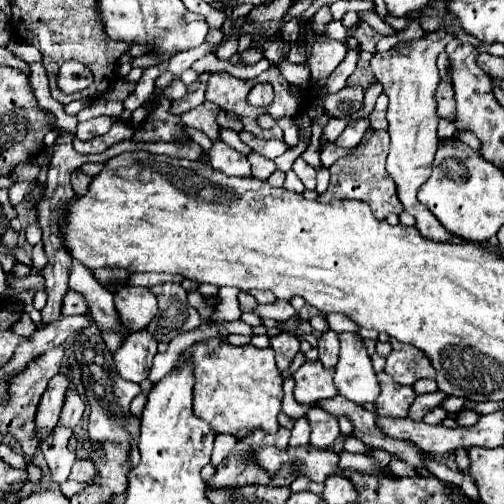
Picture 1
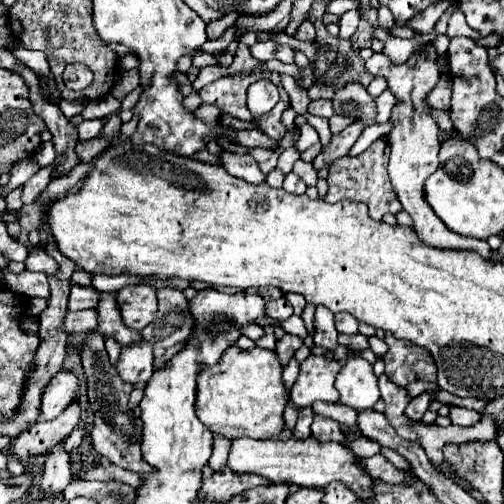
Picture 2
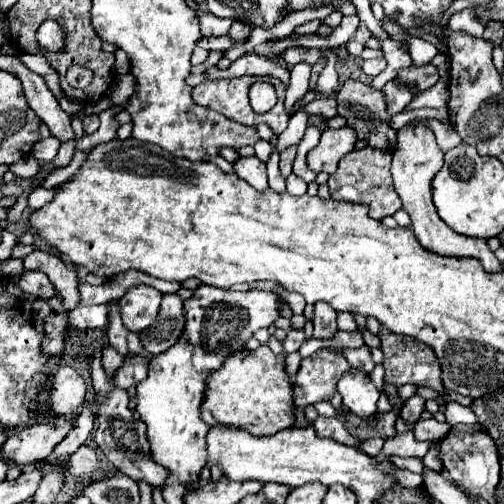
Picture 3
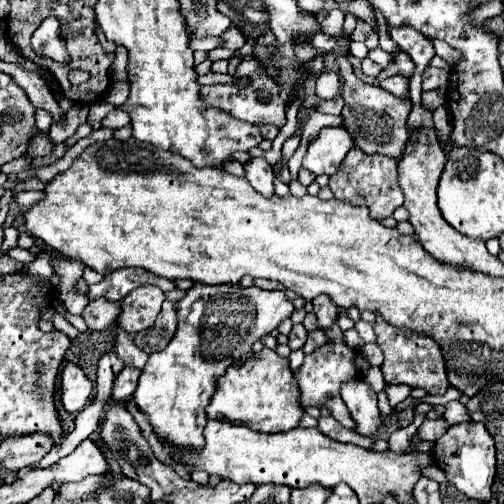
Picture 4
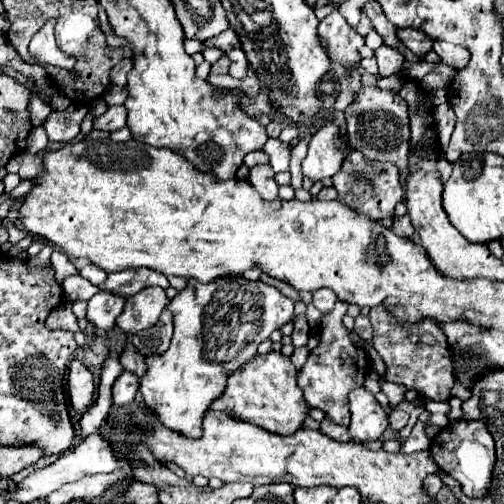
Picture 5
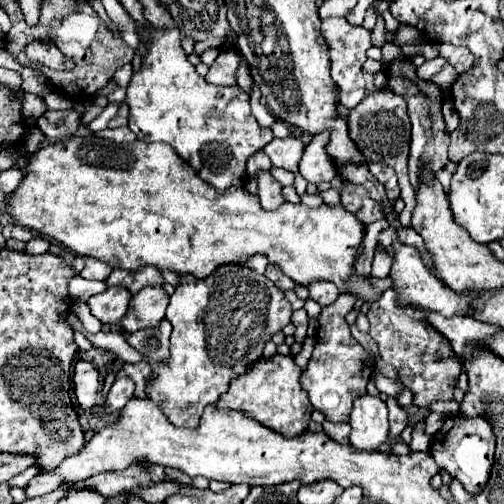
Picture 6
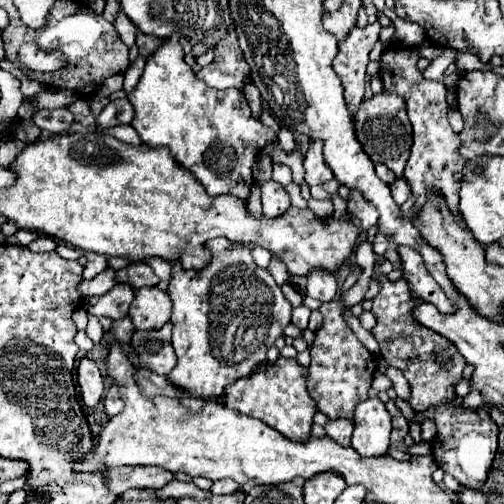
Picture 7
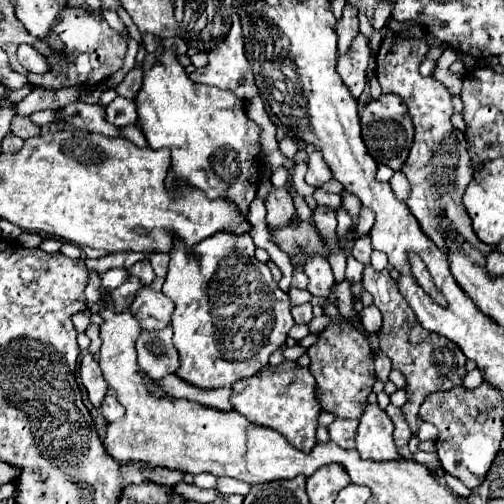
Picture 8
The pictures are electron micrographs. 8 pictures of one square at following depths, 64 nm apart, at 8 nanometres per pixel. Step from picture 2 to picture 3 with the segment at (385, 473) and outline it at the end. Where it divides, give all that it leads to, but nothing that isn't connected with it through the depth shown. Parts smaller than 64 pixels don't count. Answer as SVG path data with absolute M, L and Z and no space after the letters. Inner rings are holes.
M410 430L404 433L397 433L395 437L386 439L381 452L376 458L382 461L391 455L401 455L422 459L431 447L426 442L416 441L413 431ZM394 472L396 481L403 488L415 488L422 484L422 476L411 472Z

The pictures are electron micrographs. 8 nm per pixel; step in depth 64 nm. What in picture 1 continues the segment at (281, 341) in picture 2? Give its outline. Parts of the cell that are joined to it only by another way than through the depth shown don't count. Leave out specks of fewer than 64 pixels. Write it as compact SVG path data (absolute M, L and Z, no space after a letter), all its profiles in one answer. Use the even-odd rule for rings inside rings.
M282 332L282 334L274 336L274 338L270 338L270 348L276 354L278 370L284 372L290 366L292 358L296 356L296 352L300 350L300 340L296 336L288 334L288 332Z

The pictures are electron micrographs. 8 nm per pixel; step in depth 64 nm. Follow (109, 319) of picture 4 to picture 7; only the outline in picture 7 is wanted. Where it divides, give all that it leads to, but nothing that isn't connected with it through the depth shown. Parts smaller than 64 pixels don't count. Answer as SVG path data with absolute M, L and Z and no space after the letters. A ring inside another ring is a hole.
M116 284L112 290L108 290L102 296L90 296L84 300L86 312L94 316L106 316L110 320L120 320L128 316L130 302L134 298L134 290L126 284Z

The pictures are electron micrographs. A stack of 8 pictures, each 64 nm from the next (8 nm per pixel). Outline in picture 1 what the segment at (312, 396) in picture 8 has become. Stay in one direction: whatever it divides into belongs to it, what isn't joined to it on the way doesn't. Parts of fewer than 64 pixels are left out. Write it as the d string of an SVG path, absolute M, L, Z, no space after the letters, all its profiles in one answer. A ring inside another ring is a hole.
M210 338L192 344L174 362L178 370L184 360L190 360L194 370L194 414L210 424L214 432L226 432L244 438L244 432L266 430L276 432L280 428L276 416L282 408L282 378L276 372L274 352L270 348L232 346L226 340Z

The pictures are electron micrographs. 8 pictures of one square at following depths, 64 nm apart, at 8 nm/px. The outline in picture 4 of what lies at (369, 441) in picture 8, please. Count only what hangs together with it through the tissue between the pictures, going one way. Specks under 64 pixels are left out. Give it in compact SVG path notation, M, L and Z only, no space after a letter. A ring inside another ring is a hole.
M358 378L358 380L344 382L340 394L356 422L356 432L362 436L372 436L382 424L380 410L376 406L378 402L376 392L362 378Z

